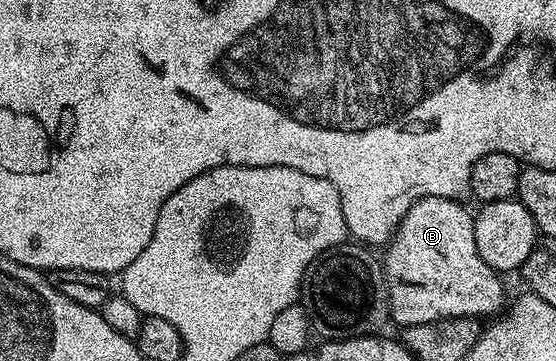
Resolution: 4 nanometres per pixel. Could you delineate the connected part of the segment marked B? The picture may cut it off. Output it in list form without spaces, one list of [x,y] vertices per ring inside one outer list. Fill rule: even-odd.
[[[451,197],[415,201],[388,242],[388,254],[382,257],[384,282],[388,284],[390,317],[398,326],[434,323],[447,317],[492,319],[505,308],[501,274],[478,255],[473,214],[460,205]]]

